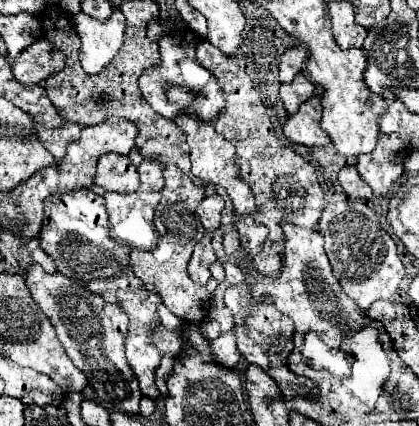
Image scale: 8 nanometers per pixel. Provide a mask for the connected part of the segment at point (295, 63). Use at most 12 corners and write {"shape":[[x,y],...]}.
{"shape":[[288,49],[280,59],[280,81],[304,69],[306,49]]}

